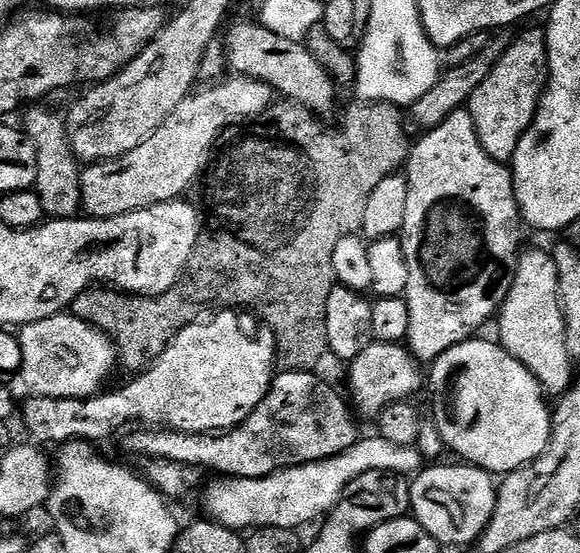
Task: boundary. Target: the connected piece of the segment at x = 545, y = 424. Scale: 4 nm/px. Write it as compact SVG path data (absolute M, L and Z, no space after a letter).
M470 340L467 342L460 342L455 348L451 348L447 352L443 352L437 358L436 362L432 363L430 372L427 374L427 390L433 393L433 414L431 414L432 421L436 422L439 432L443 436L446 447L450 451L453 450L458 454L458 459L464 460L470 466L477 466L489 472L493 476L504 476L510 474L513 470L517 470L521 466L526 466L528 462L534 462L538 456L547 448L549 443L549 431L551 429L551 406L548 406L547 395L542 390L540 384L535 380L535 376L530 370L524 366L519 360L515 360L506 352L501 345L496 341L493 342L477 342L478 340Z

